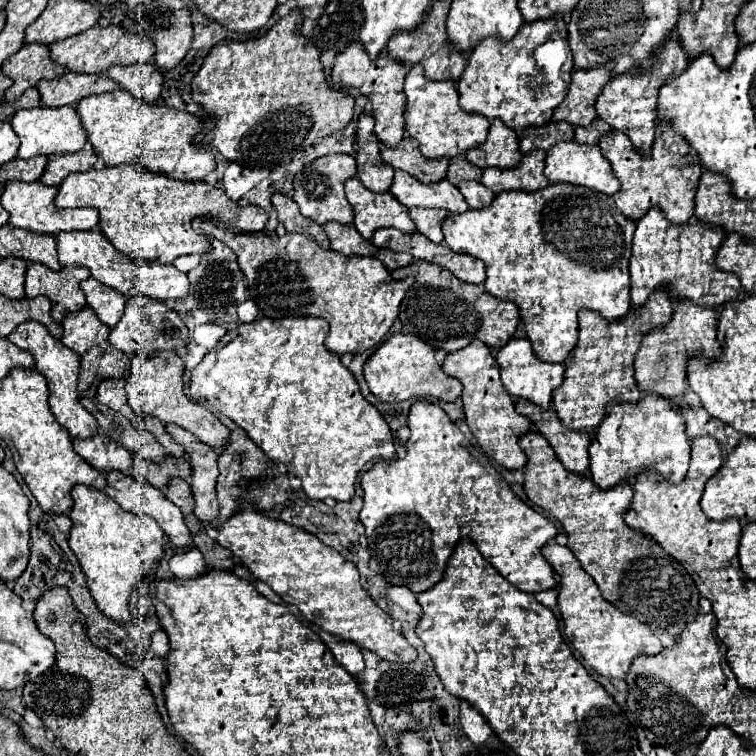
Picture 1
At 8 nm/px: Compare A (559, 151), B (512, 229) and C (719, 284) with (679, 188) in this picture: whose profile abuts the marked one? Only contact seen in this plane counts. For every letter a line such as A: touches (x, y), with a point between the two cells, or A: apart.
A: touches (611, 169)
B: touches (621, 211)
C: touches (663, 216)

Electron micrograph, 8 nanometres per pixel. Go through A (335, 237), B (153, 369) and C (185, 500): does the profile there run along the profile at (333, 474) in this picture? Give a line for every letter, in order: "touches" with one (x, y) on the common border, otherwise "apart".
A: apart
B: touches (195, 401)
C: apart

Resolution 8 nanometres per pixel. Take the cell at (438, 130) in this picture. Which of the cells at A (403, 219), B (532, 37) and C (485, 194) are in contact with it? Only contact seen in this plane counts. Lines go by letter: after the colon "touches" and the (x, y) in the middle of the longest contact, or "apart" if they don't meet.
A: apart
B: touches (467, 111)
C: apart

